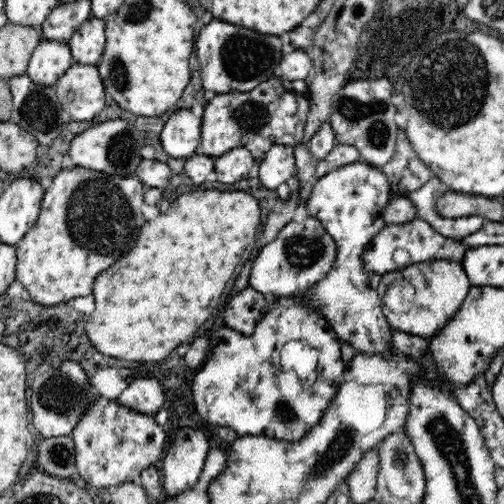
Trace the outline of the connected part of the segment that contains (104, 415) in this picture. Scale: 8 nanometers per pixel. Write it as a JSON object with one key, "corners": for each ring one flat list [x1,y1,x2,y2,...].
{"corners":[[101,397,78,421,71,434,75,442,75,466,77,475,88,483,88,489,113,488,124,482,141,484,141,473,162,456,162,444,166,440,153,415,131,412,114,400]]}

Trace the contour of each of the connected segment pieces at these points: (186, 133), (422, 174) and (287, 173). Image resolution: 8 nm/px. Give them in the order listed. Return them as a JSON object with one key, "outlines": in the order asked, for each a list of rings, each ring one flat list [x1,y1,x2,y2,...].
{"outlines":[[[190,110,172,114,161,131,161,145,168,156,185,158,192,156,201,139,202,119]],[[405,131,399,132,395,155,380,169,388,176,391,190,399,194,422,188,422,185,434,176,430,168,418,160]],[[274,145,259,162,258,176,261,184,274,190,295,174,293,147]]]}

